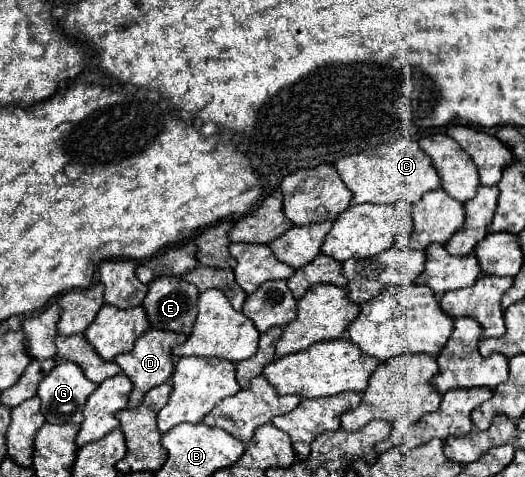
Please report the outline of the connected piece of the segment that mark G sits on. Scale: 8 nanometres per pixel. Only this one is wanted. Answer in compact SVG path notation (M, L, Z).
M57 361L53 371L39 383L41 413L47 423L81 423L87 397L97 383L87 381L83 369L71 361Z

